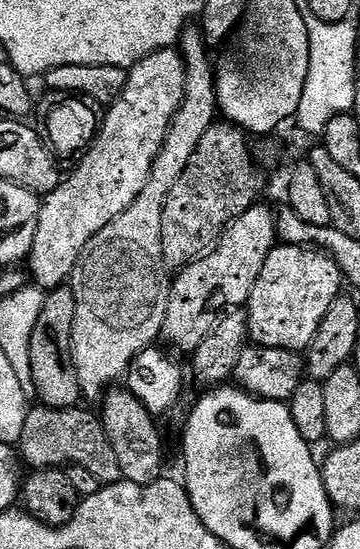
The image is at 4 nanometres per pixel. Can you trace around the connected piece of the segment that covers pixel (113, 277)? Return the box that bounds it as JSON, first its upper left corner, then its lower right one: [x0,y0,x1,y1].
[69,26,220,401]

